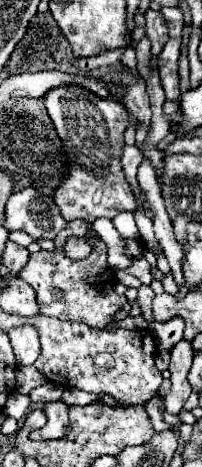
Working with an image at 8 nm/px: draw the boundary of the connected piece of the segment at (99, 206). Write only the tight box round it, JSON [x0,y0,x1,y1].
[43,85,137,225]

